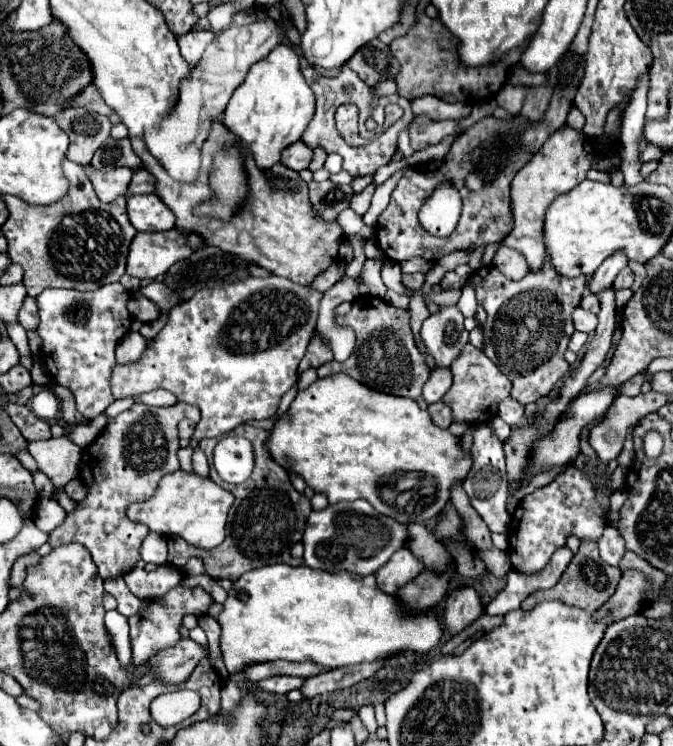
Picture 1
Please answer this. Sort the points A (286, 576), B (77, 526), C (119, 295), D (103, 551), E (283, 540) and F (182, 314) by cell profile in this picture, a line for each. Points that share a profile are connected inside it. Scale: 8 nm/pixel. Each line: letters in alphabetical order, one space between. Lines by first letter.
A
B D
C
E
F

